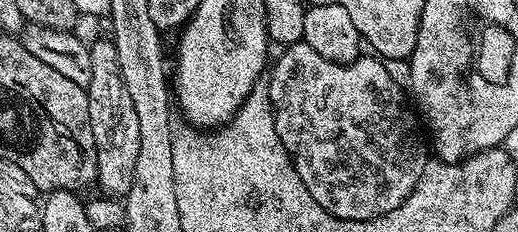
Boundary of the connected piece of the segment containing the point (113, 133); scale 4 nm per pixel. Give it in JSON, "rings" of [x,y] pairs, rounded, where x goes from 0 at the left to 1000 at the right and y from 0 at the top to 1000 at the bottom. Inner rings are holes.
{"rings":[[[218,172],[180,181],[174,194],[178,254],[178,358],[162,371],[170,409],[170,513],[178,530],[178,599],[185,616],[187,810],[205,841],[241,841],[255,806],[255,750],[263,737],[263,664],[270,651],[270,543],[247,375],[239,375],[239,323],[232,323],[232,254],[224,241]]]}

